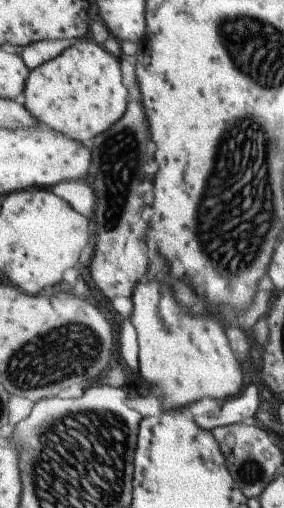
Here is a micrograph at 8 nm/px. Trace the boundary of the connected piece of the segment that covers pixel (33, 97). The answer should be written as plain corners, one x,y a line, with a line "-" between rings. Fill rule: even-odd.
83,39
59,57
30,70
24,105
39,122
81,142
95,139
125,115
127,95
121,63
103,45

